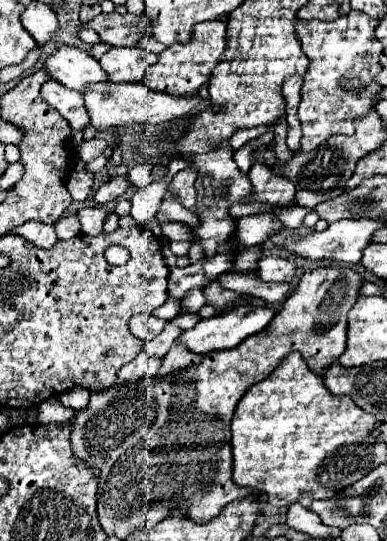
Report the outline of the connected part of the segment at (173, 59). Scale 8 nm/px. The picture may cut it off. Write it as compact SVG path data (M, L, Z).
M224 21L196 23L192 39L188 43L176 43L158 55L158 61L148 67L144 83L154 91L164 91L168 95L196 95L198 89L210 81L212 71L220 63L222 53L226 49L226 39L228 37Z

